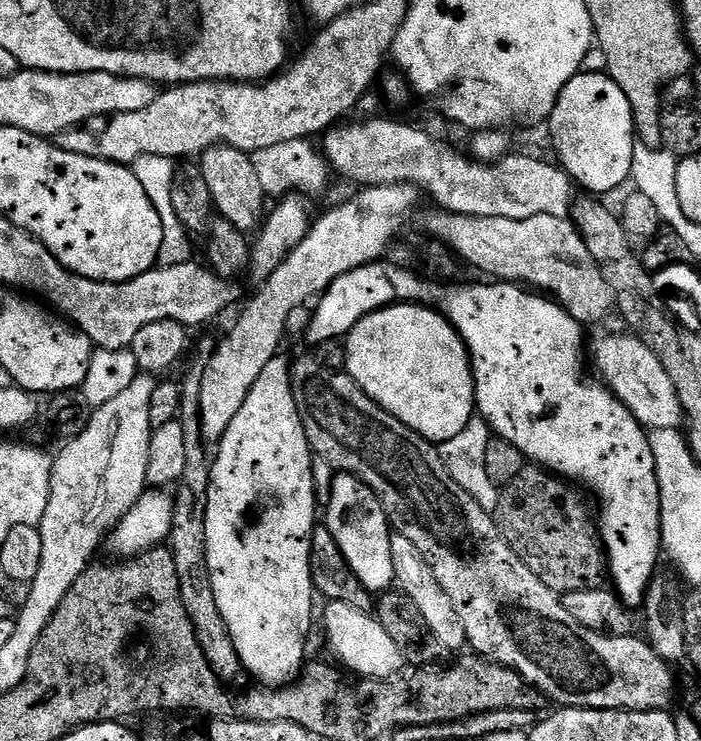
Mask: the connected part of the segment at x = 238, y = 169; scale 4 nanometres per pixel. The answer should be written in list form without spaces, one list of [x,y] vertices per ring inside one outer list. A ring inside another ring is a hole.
[[[216,144],[202,153],[198,165],[210,188],[212,206],[219,219],[230,222],[230,226],[234,226],[239,232],[255,233],[266,216],[266,194],[262,190],[262,182],[258,182],[258,170],[254,170],[251,155],[234,146]]]

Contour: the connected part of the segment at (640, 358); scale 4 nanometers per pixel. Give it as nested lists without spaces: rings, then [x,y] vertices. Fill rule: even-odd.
[[[631,334],[624,336],[604,336],[596,344],[596,368],[600,371],[599,379],[617,396],[622,403],[634,414],[634,418],[643,424],[645,429],[670,430],[679,429],[685,423],[684,411],[678,402],[678,394],[674,390],[674,382],[670,382],[670,374],[658,362],[658,358],[651,350]]]

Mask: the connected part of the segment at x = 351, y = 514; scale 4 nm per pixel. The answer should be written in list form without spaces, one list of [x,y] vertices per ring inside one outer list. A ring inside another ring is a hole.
[[[349,472],[333,475],[332,497],[326,506],[326,512],[326,527],[330,534],[334,534],[334,542],[338,542],[346,562],[350,562],[350,570],[358,574],[358,582],[362,582],[362,586],[366,586],[366,590],[373,594],[389,591],[396,579],[394,558],[390,558],[390,542],[394,532],[389,525],[386,510],[374,490]]]

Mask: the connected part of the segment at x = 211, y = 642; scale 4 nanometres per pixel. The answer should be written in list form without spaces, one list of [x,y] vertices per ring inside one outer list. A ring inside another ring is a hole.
[[[202,343],[194,362],[188,368],[188,374],[181,381],[180,415],[178,417],[183,428],[185,439],[185,463],[182,478],[174,490],[174,518],[172,529],[166,541],[168,553],[174,558],[174,566],[178,569],[178,590],[182,598],[182,606],[186,606],[186,614],[194,626],[194,634],[198,638],[198,646],[202,646],[202,654],[206,654],[206,662],[210,662],[212,673],[225,685],[232,686],[239,676],[245,675],[244,664],[238,658],[238,650],[234,650],[234,642],[230,638],[230,630],[226,630],[226,622],[222,618],[222,610],[218,610],[218,598],[214,598],[214,582],[210,574],[210,562],[206,558],[206,506],[208,505],[209,480],[212,477],[210,456],[206,441],[201,434],[200,404],[201,378],[205,366],[214,351],[213,343]]]

